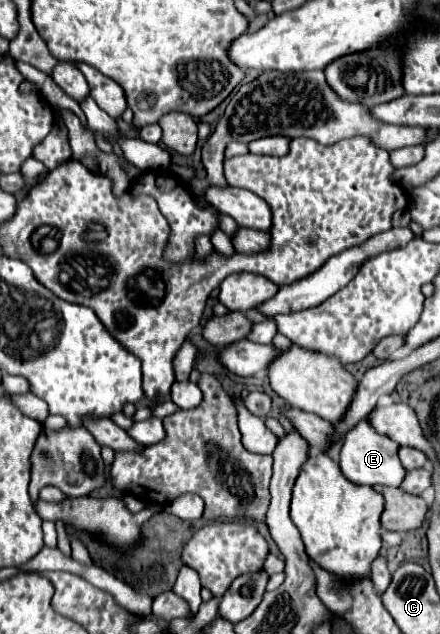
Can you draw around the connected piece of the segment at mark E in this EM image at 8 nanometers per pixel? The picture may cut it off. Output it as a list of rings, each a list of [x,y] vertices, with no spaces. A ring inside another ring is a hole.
[[[369,417],[359,421],[353,429],[345,433],[341,459],[339,459],[343,475],[357,483],[357,485],[387,485],[387,487],[399,487],[405,477],[405,467],[399,461],[399,445],[391,441],[389,437],[375,431]]]

